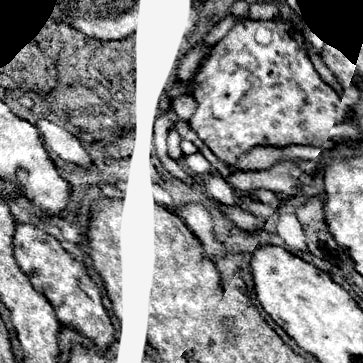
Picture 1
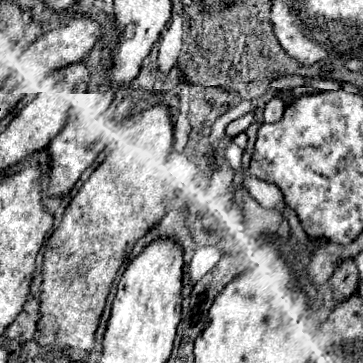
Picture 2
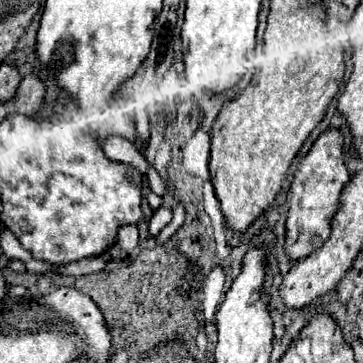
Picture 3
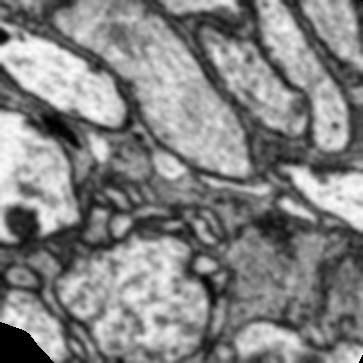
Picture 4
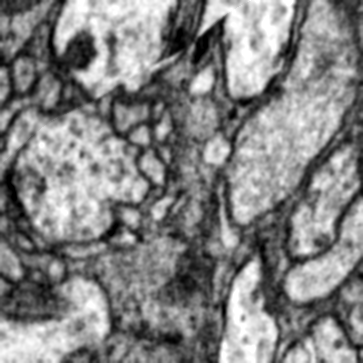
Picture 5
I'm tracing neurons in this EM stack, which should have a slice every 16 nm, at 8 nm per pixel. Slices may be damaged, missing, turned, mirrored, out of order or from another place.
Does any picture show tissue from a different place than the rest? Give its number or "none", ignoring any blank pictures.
none

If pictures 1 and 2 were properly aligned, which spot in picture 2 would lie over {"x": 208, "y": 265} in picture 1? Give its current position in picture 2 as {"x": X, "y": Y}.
{"x": 157, "y": 211}

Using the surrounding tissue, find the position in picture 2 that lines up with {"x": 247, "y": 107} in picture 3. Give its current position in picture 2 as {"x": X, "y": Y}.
{"x": 136, "y": 216}

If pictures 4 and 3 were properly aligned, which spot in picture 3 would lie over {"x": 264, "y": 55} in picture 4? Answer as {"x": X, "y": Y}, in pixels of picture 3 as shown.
{"x": 341, "y": 189}

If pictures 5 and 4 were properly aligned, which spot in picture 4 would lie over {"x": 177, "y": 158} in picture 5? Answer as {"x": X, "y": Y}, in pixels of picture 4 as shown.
{"x": 157, "y": 201}

